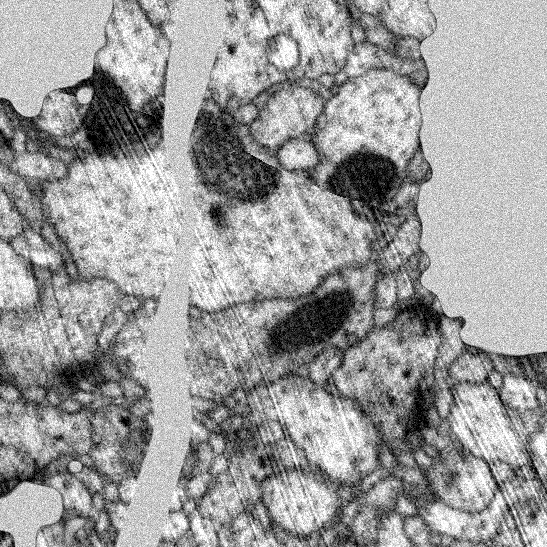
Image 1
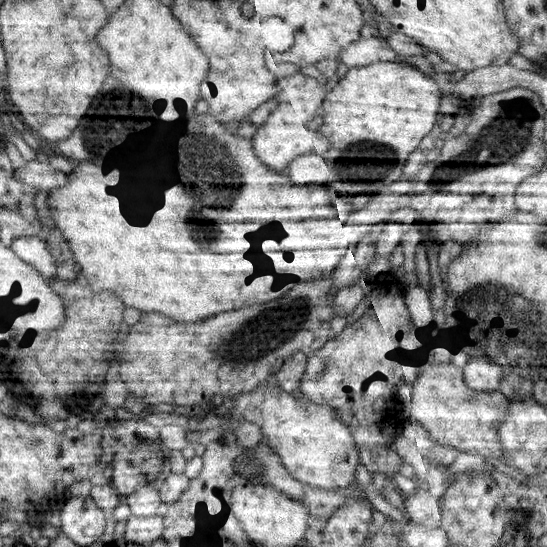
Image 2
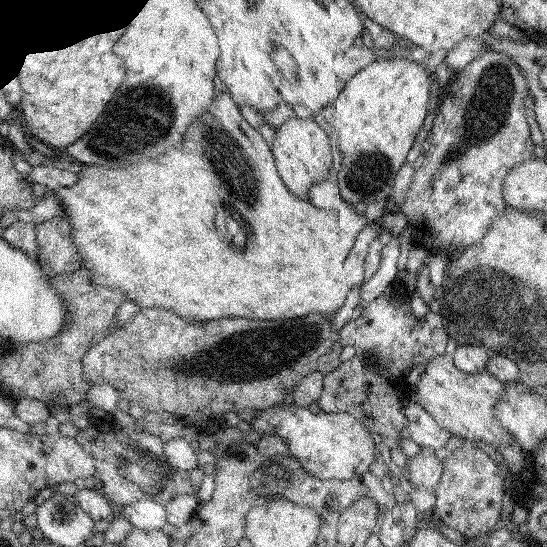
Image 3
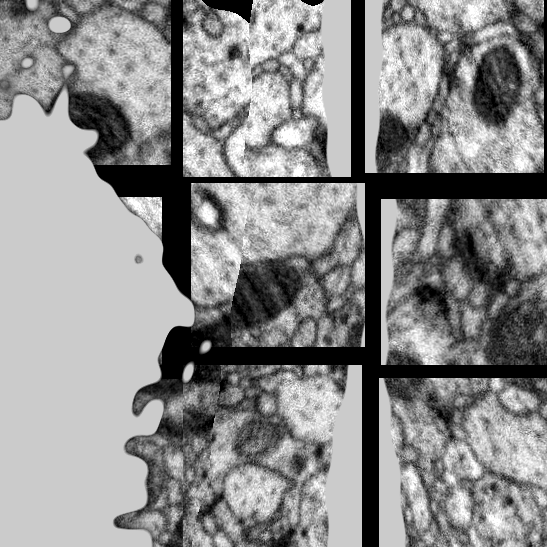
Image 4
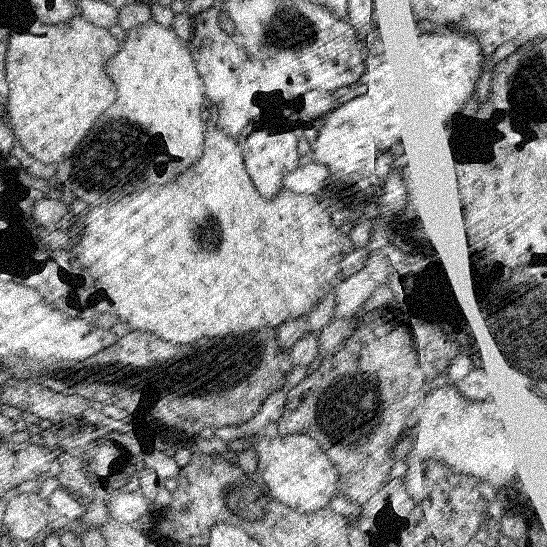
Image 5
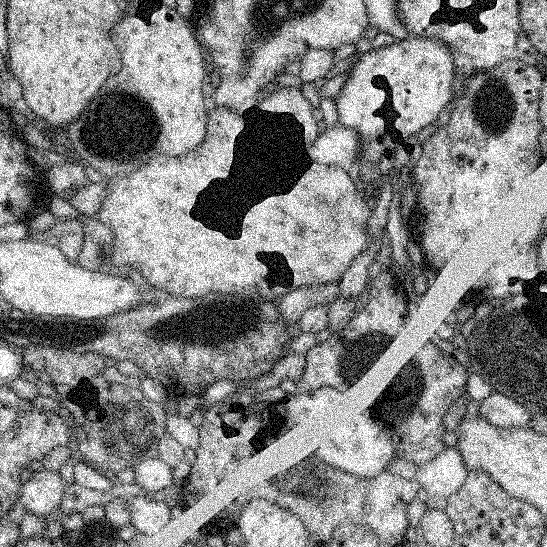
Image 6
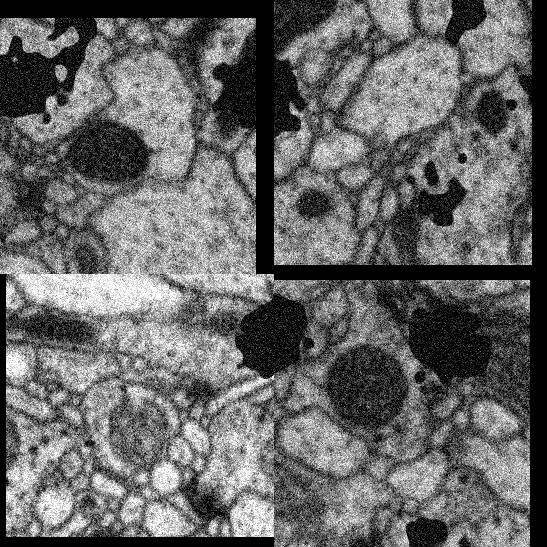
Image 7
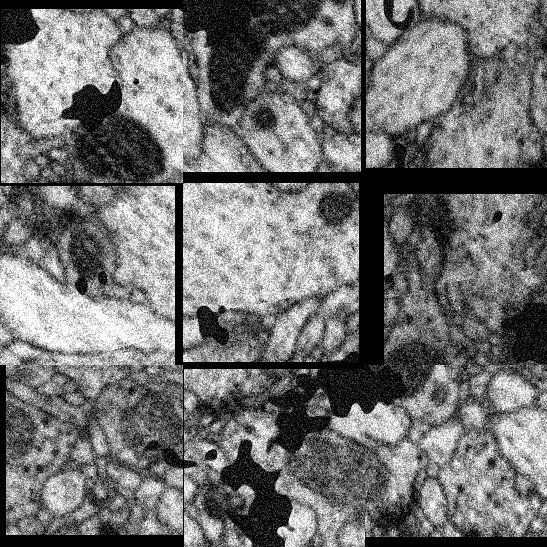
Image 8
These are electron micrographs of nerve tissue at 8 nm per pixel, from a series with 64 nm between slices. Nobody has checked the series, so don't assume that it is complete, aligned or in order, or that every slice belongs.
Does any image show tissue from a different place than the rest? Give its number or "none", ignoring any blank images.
none

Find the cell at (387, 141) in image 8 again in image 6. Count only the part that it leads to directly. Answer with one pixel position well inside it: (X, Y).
(337, 146)

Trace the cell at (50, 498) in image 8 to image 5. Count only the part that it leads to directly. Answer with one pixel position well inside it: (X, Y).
(27, 514)

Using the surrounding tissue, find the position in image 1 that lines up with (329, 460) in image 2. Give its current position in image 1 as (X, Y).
(356, 450)

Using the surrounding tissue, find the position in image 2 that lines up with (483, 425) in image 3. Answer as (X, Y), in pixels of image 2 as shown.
(493, 446)

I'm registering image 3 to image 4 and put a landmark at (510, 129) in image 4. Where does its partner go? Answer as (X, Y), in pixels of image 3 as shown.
(499, 137)

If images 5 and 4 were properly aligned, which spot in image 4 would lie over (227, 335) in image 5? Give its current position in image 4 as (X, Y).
(248, 267)

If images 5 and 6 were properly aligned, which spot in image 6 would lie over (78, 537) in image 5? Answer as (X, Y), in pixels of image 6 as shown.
(99, 509)

